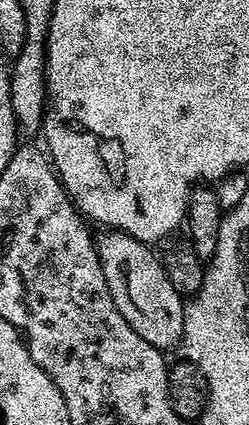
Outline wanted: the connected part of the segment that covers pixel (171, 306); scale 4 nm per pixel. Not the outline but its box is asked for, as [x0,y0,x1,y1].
[97,229,185,352]

